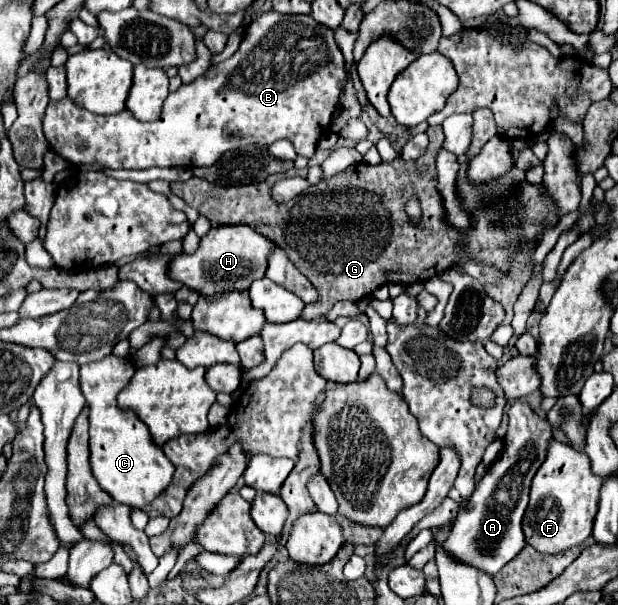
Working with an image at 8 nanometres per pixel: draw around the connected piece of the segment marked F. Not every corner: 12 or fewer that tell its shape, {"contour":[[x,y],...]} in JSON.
{"contour":[[552,439],[532,479],[526,543],[560,553],[592,533],[602,479]]}

